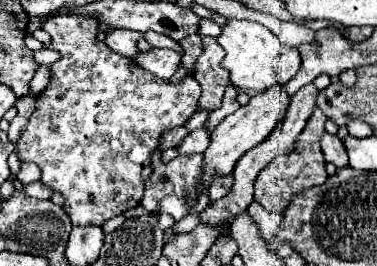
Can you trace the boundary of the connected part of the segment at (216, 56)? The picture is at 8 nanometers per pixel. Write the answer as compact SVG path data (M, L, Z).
M206 36L203 38L203 53L195 64L193 77L199 81L201 94L201 109L217 109L221 105L225 87L231 83L227 69L221 65L225 51L221 51L221 45L216 37Z

